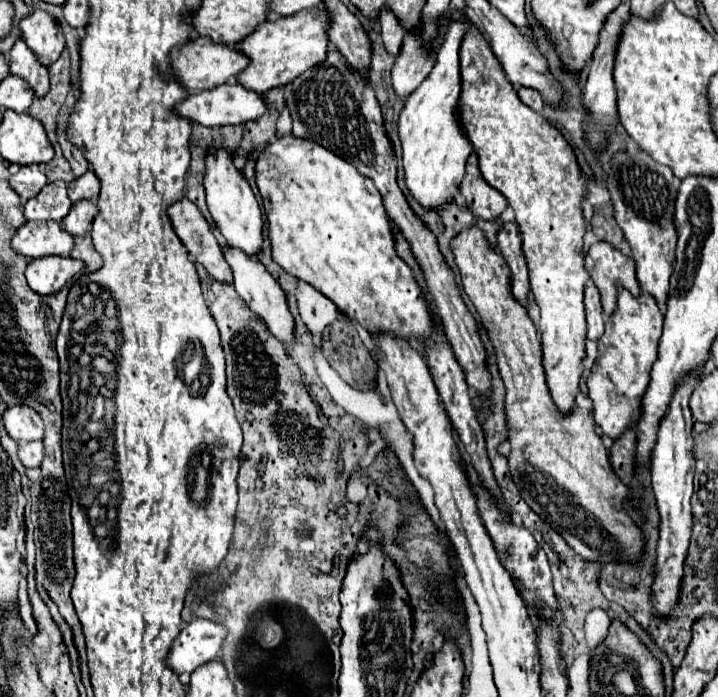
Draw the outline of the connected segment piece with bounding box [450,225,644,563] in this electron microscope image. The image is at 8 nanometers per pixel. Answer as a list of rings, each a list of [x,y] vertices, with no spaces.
[[[478,225],[466,227],[466,231],[460,231],[452,241],[450,241],[454,261],[460,269],[460,279],[466,295],[474,303],[478,315],[480,315],[480,325],[486,329],[488,339],[492,341],[492,347],[496,351],[496,365],[498,373],[504,381],[506,387],[506,399],[504,399],[504,409],[506,409],[506,425],[508,425],[508,443],[512,445],[508,453],[508,467],[512,481],[516,483],[522,499],[528,503],[528,507],[544,519],[554,531],[558,531],[564,541],[584,559],[588,561],[636,561],[642,557],[644,541],[640,529],[634,525],[634,521],[624,513],[624,501],[630,495],[630,489],[614,475],[610,469],[608,461],[608,449],[602,445],[602,439],[596,435],[594,419],[592,413],[574,407],[570,415],[558,413],[556,405],[552,403],[550,391],[546,387],[546,377],[544,377],[544,367],[542,367],[542,345],[536,337],[536,327],[532,319],[528,317],[528,311],[520,307],[516,299],[512,299],[510,293],[510,269],[502,255],[494,251],[488,245],[486,235]]]

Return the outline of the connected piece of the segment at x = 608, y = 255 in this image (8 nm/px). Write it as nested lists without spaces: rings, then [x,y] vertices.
[[[604,241],[594,243],[588,249],[588,257],[594,261],[590,277],[600,291],[602,309],[606,315],[612,315],[616,309],[618,285],[622,285],[634,295],[640,293],[632,257],[622,255],[618,249],[614,249],[610,243],[604,243]]]

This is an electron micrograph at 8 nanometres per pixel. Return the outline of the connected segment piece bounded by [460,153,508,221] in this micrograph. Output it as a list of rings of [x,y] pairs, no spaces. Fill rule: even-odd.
[[[472,153],[468,157],[468,163],[466,163],[466,175],[462,179],[462,185],[460,185],[460,193],[466,197],[468,205],[470,205],[470,211],[476,215],[476,217],[482,217],[482,219],[488,219],[488,221],[494,221],[500,217],[500,213],[508,207],[506,199],[502,193],[494,191],[480,175],[480,169],[478,169],[478,157]]]

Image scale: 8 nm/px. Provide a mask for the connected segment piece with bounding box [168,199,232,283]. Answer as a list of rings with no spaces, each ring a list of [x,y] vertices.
[[[188,199],[176,201],[168,209],[168,217],[172,221],[178,239],[184,243],[188,253],[204,265],[204,269],[222,283],[232,283],[232,271],[226,265],[226,259],[218,247],[218,241],[210,233],[210,225],[204,215],[198,211],[194,203]]]

